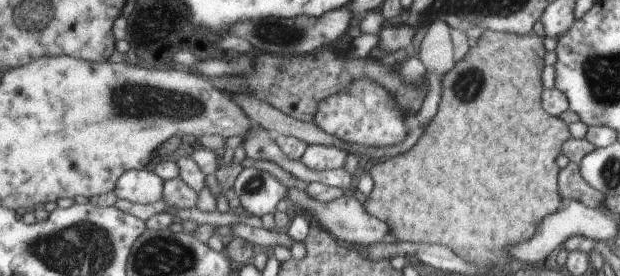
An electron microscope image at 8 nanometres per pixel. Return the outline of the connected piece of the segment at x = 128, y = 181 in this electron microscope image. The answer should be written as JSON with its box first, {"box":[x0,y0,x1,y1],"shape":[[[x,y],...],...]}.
{"box":[114,169,164,204],"shape":[[[131,169],[124,172],[114,188],[117,198],[139,204],[153,204],[162,198],[164,180],[155,172],[145,169]]]}

